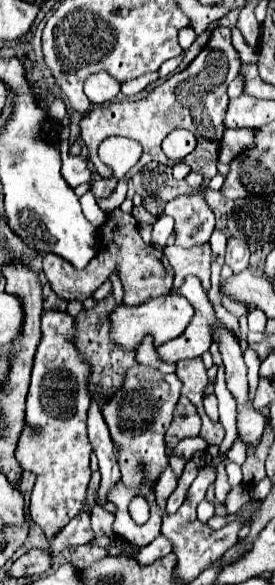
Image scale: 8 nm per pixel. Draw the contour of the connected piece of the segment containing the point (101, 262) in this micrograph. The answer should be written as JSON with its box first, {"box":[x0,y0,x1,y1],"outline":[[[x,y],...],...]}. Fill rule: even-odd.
{"box":[43,208,175,304],"outline":[[[115,208],[113,212],[109,212],[107,220],[99,228],[99,238],[101,238],[101,250],[83,270],[77,270],[61,256],[55,256],[55,254],[43,256],[43,272],[45,272],[53,292],[59,298],[87,300],[113,272],[123,282],[123,288],[127,292],[127,304],[141,304],[143,300],[149,300],[155,296],[165,296],[171,292],[175,272],[173,272],[169,260],[159,250],[155,250],[153,246],[147,246],[141,240],[137,220],[131,214],[121,212],[121,208]]]}

